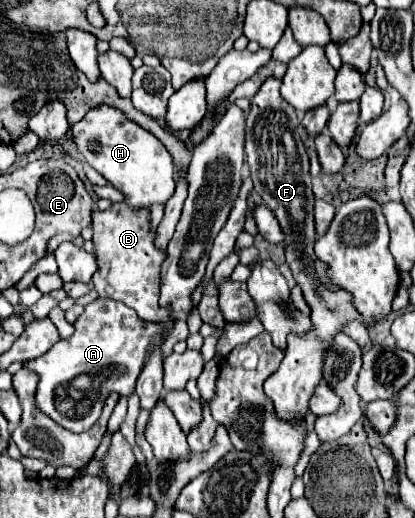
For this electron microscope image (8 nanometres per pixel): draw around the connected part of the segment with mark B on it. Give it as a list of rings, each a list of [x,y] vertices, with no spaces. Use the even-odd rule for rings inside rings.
[[[114,202],[108,210],[92,210],[92,230],[94,230],[94,254],[98,270],[92,276],[94,290],[104,296],[126,304],[136,310],[140,320],[162,322],[164,310],[160,310],[160,262],[164,262],[164,252],[154,246],[154,232],[150,232],[150,214],[140,218],[132,214],[122,202]]]

